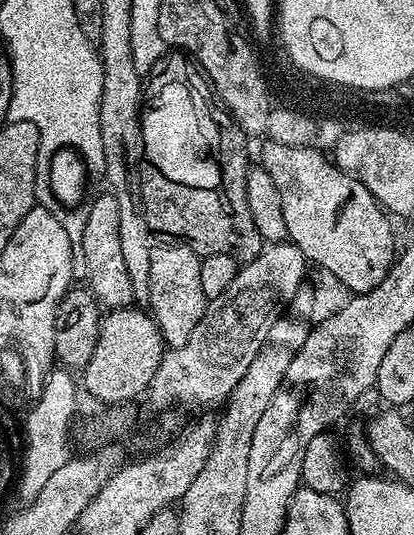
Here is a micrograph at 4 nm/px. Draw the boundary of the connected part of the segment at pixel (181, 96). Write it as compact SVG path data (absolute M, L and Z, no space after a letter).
M180 79L149 82L140 108L140 128L144 159L152 162L153 172L194 189L214 191L221 186L221 156L218 152L221 150L222 127L216 124L203 97L192 92L190 84Z

